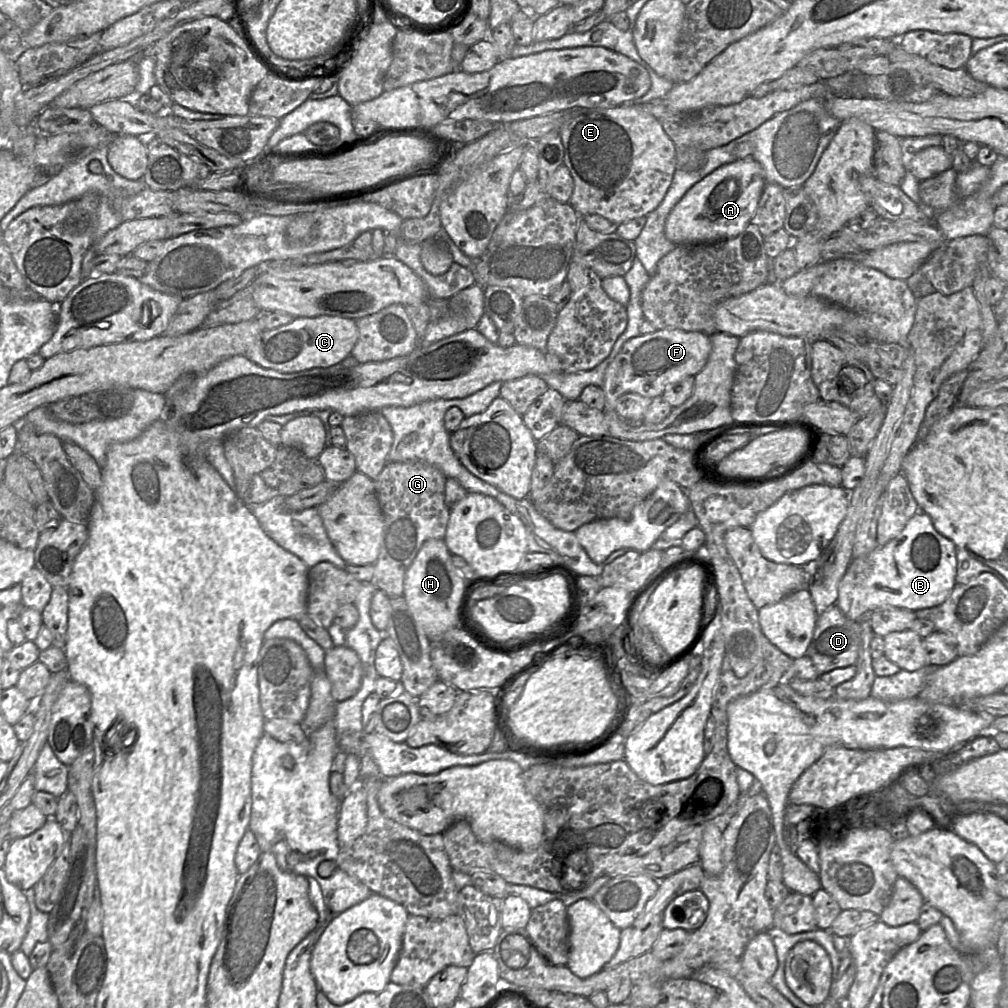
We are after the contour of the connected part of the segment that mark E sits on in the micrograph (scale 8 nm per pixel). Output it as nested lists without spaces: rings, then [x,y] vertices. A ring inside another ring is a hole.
[[[628,103],[610,108],[578,110],[578,113],[561,127],[559,133],[564,147],[563,165],[568,168],[574,183],[569,204],[581,217],[596,214],[608,219],[614,226],[618,226],[624,222],[648,215],[663,200],[676,171],[676,147],[664,131],[660,122],[644,109],[644,104]]]

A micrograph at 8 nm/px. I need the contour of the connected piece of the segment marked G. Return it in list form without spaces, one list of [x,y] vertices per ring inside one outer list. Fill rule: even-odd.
[[[390,462],[373,481],[383,516],[380,551],[374,563],[373,584],[389,599],[403,595],[406,571],[423,543],[430,539],[443,540],[450,516],[444,501],[447,478],[436,467],[420,462]]]

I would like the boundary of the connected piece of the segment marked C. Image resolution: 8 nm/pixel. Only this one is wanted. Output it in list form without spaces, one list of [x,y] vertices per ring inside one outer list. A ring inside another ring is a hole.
[[[337,316],[296,317],[290,323],[263,331],[243,355],[257,365],[281,373],[328,368],[347,358],[358,340],[355,320]]]

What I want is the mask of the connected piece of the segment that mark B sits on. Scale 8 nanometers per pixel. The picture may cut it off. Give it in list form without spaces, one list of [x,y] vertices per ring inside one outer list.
[[[918,510],[898,536],[864,557],[853,558],[838,585],[836,605],[851,620],[882,608],[917,611],[942,604],[955,586],[956,546],[940,534],[929,515]]]

